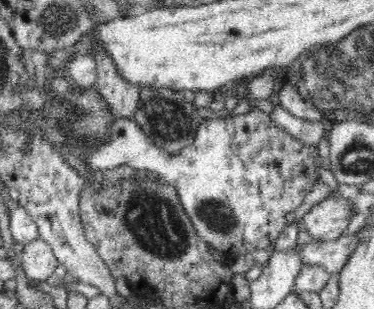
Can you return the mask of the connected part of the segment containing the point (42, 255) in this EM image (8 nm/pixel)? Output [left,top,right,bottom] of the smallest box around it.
[19,236,59,282]

